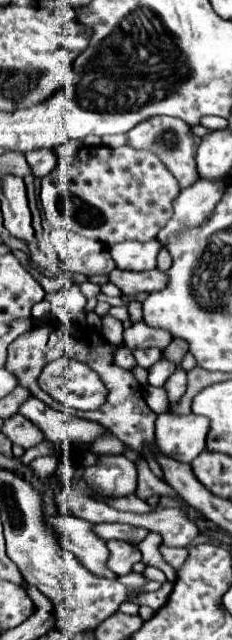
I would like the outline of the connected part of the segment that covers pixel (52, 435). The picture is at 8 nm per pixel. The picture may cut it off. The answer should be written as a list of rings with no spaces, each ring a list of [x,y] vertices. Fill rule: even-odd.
[[[29,396],[21,406],[19,414],[31,420],[45,436],[47,442],[87,442],[91,444],[97,436],[105,434],[107,430],[99,424],[91,424],[87,420],[75,418],[71,414],[63,414],[59,410],[49,408],[35,396]]]

